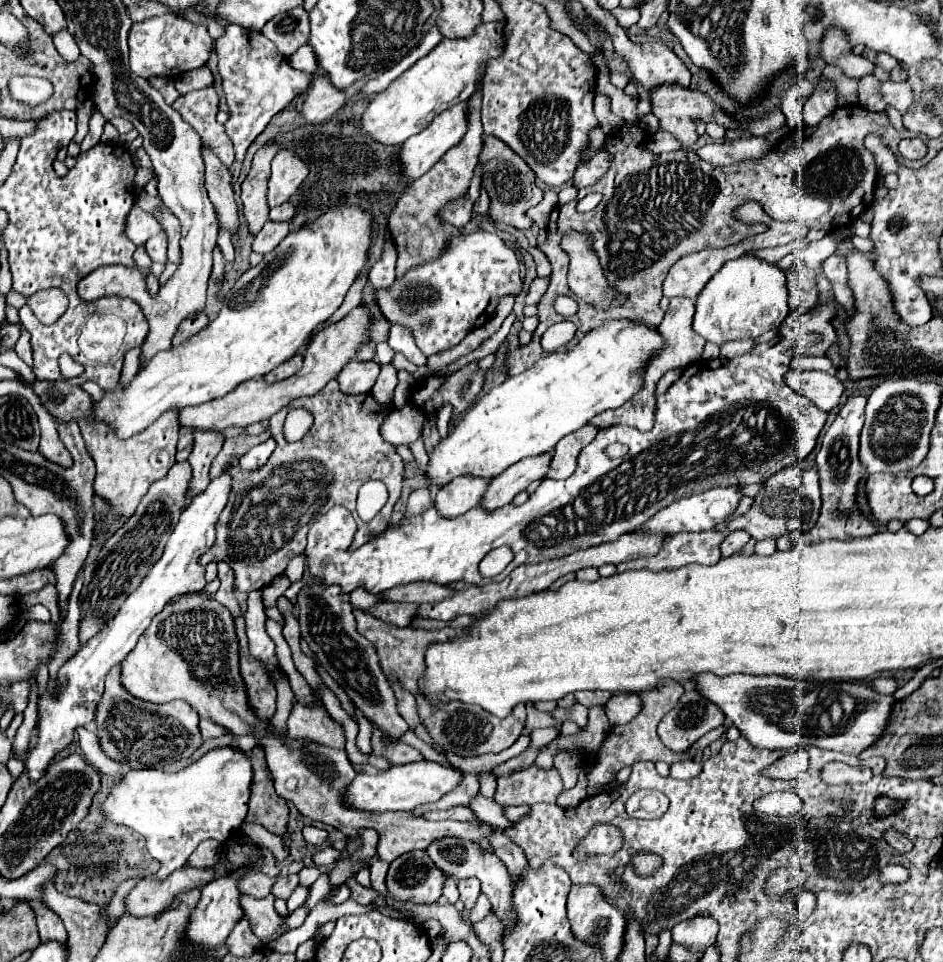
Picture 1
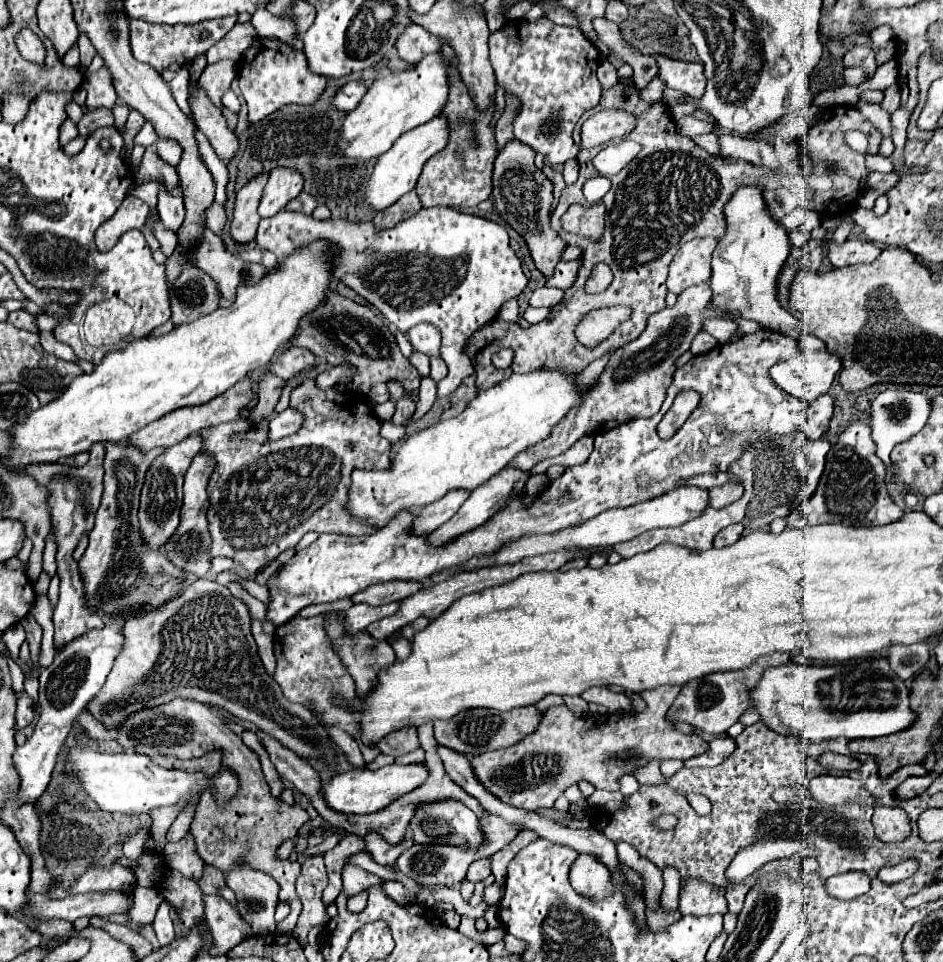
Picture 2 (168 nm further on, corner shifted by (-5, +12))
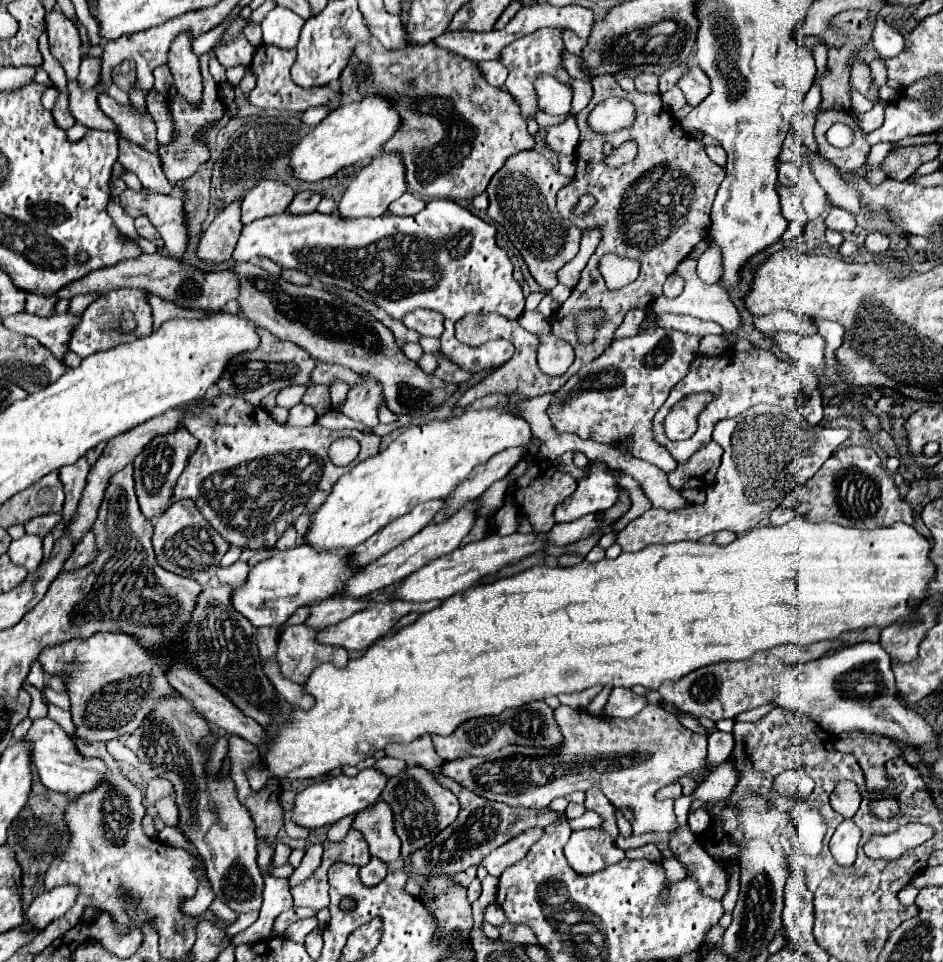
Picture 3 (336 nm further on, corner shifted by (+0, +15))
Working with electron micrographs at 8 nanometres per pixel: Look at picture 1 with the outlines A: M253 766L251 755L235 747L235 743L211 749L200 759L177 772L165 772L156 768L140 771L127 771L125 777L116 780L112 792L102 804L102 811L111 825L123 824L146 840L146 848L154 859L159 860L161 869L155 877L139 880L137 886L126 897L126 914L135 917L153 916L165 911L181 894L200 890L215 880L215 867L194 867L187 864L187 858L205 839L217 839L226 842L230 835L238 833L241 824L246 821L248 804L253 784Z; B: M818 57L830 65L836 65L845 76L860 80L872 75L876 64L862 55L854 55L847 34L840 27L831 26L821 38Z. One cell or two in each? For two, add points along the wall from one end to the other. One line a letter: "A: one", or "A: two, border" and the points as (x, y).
A: two, border (186, 865), (176, 868), (163, 877), (158, 878), (155, 876)
B: one

